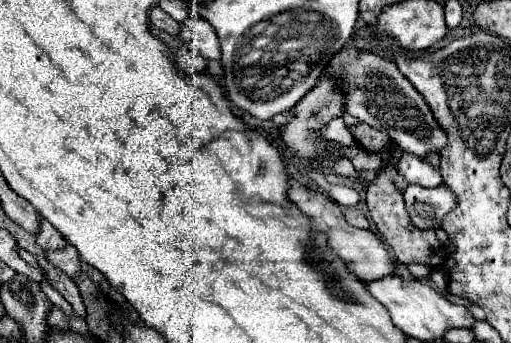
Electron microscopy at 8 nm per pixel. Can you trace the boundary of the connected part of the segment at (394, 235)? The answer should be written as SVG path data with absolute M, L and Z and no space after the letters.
M388 165L386 169L382 169L378 173L378 177L368 185L368 193L366 193L366 203L368 203L368 211L372 215L372 221L374 225L378 227L380 235L384 237L386 245L392 249L394 257L398 263L426 263L426 265L432 265L432 267L438 267L444 259L446 259L446 245L442 245L436 237L436 233L432 229L418 229L412 225L408 213L406 213L406 207L404 207L404 199L402 199L402 193L396 189L396 185L392 183L392 177L394 177L394 167Z

